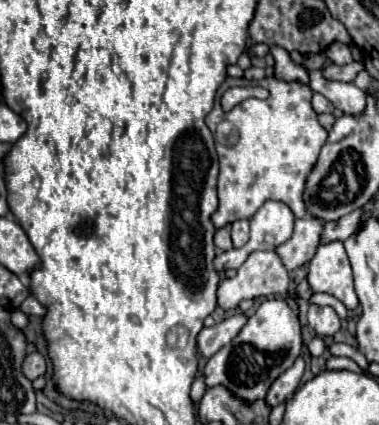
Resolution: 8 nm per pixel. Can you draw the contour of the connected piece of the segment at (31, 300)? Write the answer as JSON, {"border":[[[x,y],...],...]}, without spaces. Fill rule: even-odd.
{"border":[[[28,296],[22,304],[20,304],[20,310],[26,314],[26,316],[44,316],[46,308],[34,298],[34,296]]]}

